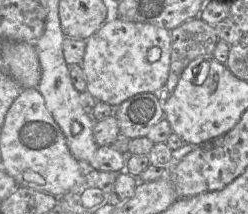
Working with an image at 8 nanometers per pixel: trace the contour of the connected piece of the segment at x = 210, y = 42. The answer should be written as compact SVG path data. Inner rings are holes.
M199 16L187 20L170 31L171 61L167 82L163 89L173 93L183 71L191 61L204 55L213 55L219 37L215 27Z

